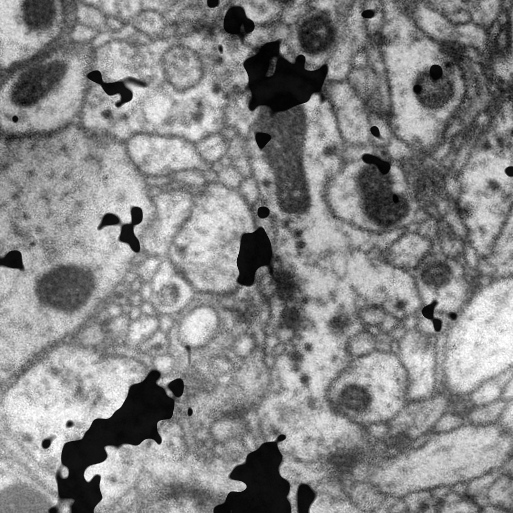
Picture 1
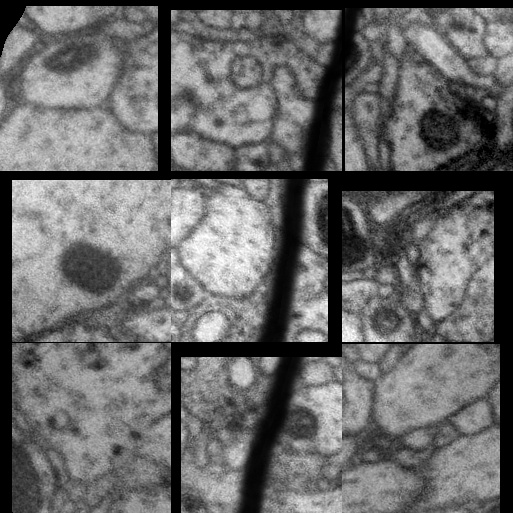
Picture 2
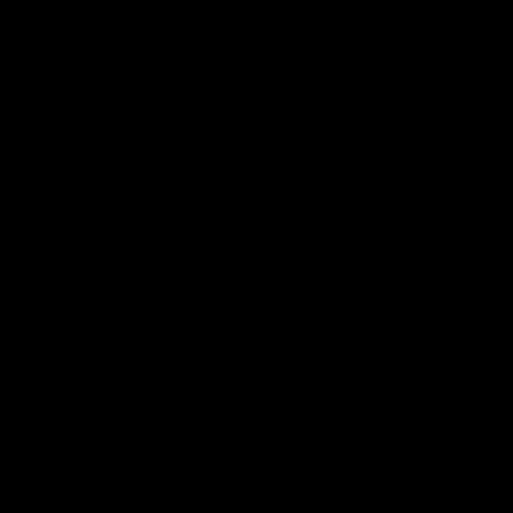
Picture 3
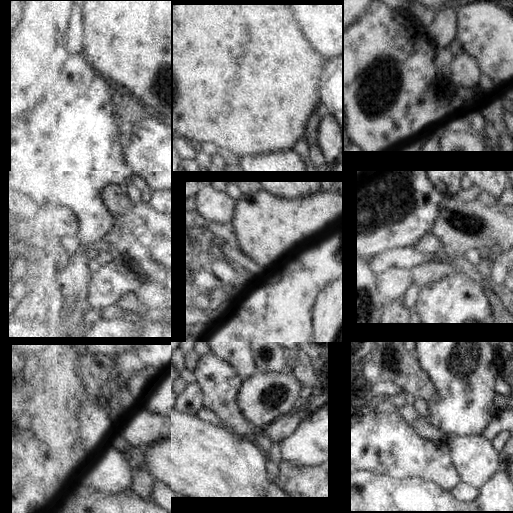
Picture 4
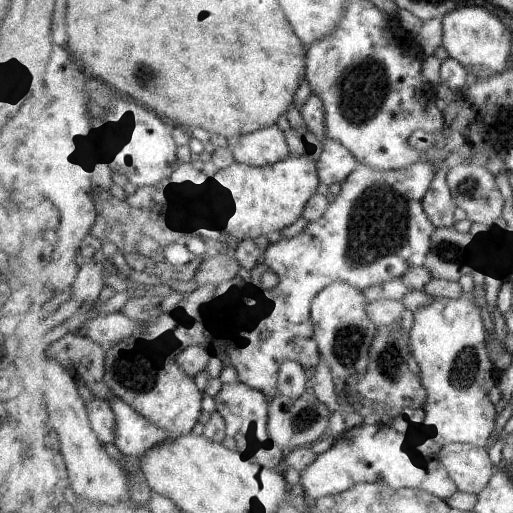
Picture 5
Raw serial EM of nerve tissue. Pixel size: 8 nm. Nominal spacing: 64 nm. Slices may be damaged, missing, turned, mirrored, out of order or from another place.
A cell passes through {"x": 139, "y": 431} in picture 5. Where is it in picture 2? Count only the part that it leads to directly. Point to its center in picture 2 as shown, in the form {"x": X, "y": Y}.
{"x": 355, "y": 415}

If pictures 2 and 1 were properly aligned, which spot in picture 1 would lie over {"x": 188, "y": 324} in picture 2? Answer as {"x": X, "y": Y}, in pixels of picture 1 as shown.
{"x": 177, "y": 326}

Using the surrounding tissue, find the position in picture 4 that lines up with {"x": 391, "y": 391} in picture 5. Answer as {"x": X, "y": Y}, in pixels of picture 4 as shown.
{"x": 391, "y": 378}

